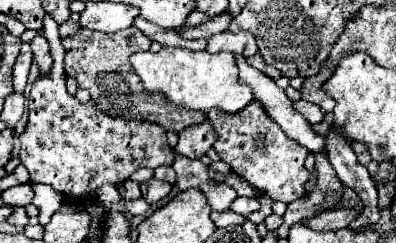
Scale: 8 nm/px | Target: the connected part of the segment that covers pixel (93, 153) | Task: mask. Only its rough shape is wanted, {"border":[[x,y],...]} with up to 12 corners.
{"border":[[53,68],[29,94],[19,136],[33,184],[87,202],[135,170],[171,166],[167,130],[103,114]]}

